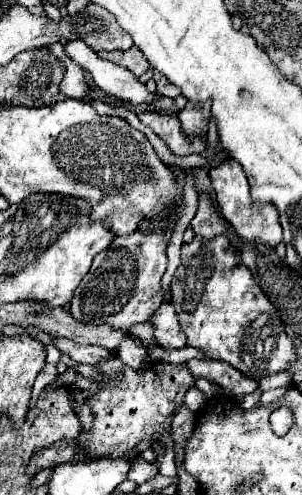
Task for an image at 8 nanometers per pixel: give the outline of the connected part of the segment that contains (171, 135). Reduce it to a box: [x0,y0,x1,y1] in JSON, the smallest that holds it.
[139,111,207,155]

